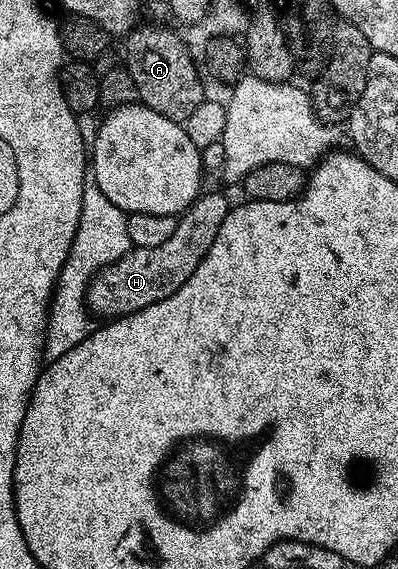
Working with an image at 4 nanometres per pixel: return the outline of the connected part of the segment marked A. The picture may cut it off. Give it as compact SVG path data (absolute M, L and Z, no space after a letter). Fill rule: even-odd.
M136 27L125 40L125 67L137 86L139 100L146 108L157 110L157 114L165 114L165 118L186 122L205 98L203 80L199 77L200 65L197 60L195 65L186 42L177 33L167 28L143 27Z

